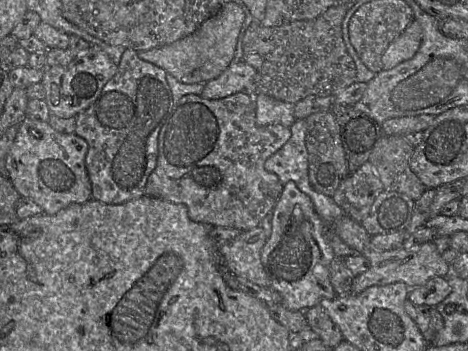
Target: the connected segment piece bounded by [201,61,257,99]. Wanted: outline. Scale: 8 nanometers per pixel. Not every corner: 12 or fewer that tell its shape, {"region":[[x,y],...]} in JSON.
{"region":[[231,64],[205,83],[201,96],[222,99],[244,91],[257,70]]}

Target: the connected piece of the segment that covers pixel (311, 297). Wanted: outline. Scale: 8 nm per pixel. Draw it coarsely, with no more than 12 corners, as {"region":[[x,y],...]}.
{"region":[[293,181],[261,249],[292,311],[334,299],[335,258],[312,200]]}

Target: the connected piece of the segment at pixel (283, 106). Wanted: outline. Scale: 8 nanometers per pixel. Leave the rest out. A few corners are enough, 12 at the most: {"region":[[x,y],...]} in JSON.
{"region":[[262,93],[254,99],[258,126],[290,127],[294,104]]}

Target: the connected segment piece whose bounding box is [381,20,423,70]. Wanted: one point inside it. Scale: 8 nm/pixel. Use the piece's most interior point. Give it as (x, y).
(403, 48)

